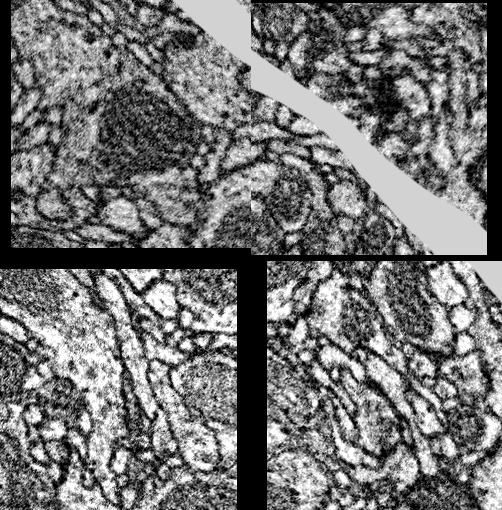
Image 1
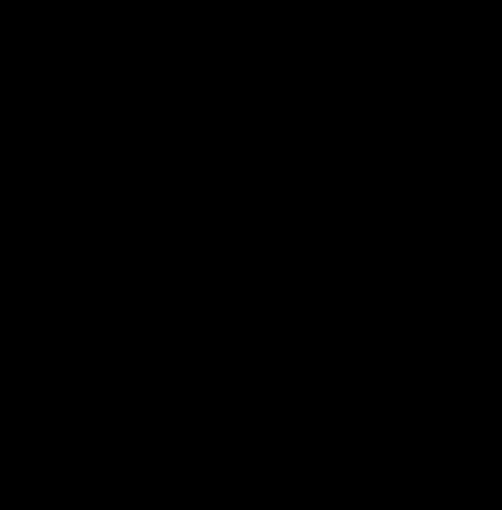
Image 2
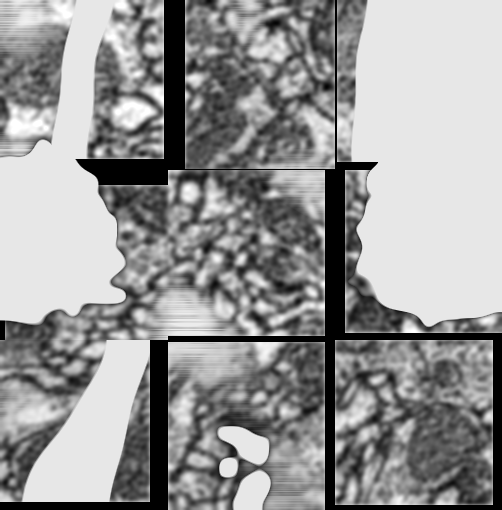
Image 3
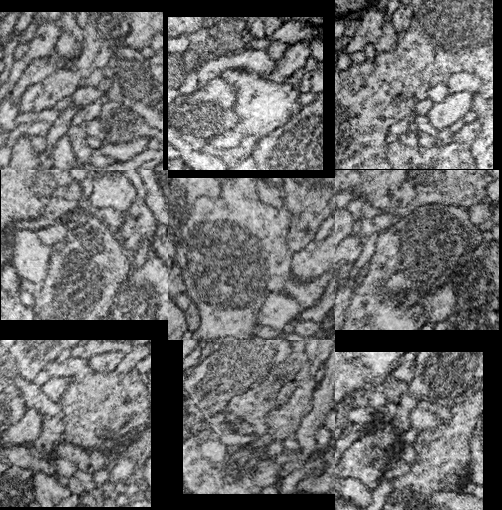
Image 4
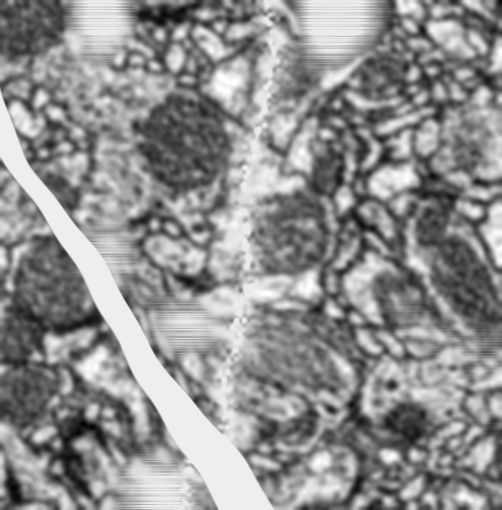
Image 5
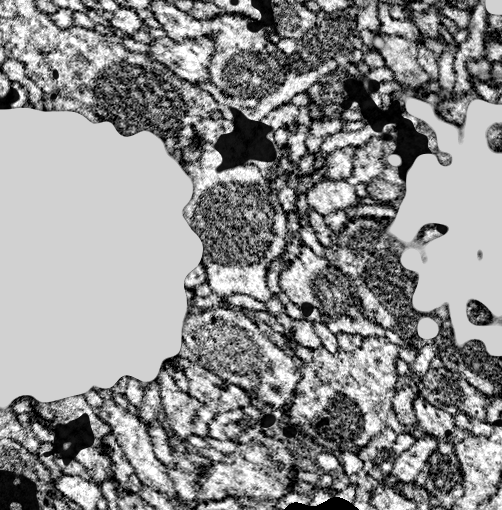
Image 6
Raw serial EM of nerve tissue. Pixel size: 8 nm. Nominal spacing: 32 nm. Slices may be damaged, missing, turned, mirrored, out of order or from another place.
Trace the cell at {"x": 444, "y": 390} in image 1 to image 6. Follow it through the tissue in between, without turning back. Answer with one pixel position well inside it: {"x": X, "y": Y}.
{"x": 393, "y": 290}

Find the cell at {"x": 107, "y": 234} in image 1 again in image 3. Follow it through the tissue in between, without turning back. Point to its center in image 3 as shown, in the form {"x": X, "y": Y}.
{"x": 389, "y": 414}

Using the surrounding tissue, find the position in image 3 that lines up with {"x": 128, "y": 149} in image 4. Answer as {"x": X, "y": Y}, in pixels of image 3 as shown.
{"x": 289, "y": 297}

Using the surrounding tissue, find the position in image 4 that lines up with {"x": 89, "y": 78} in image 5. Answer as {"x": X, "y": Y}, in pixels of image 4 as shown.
{"x": 396, "y": 76}

